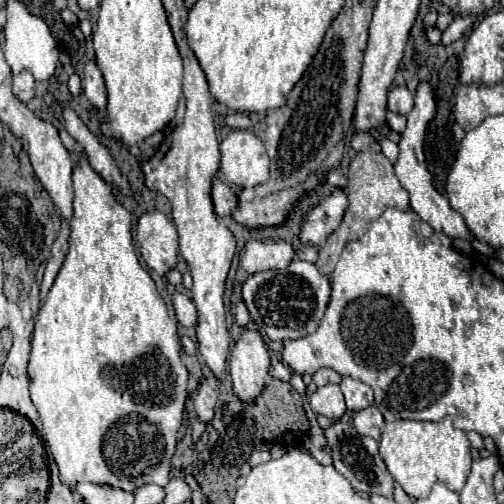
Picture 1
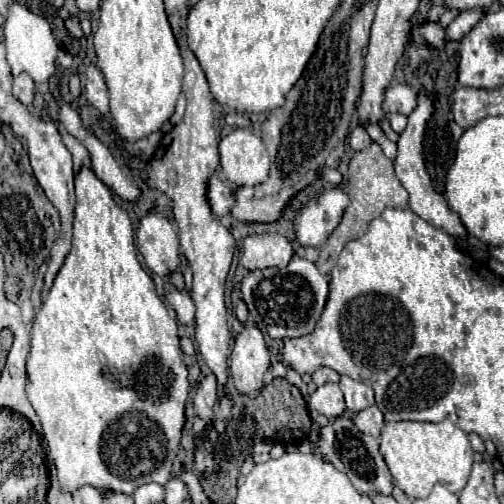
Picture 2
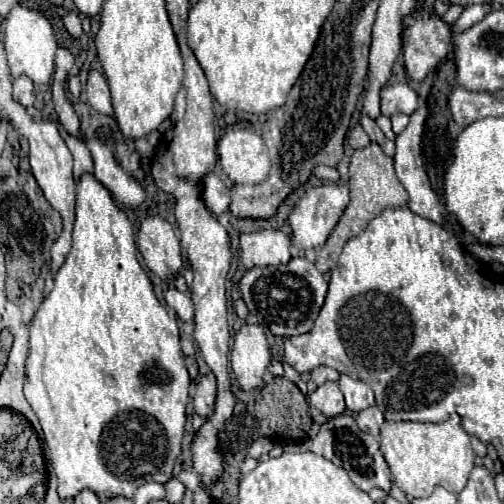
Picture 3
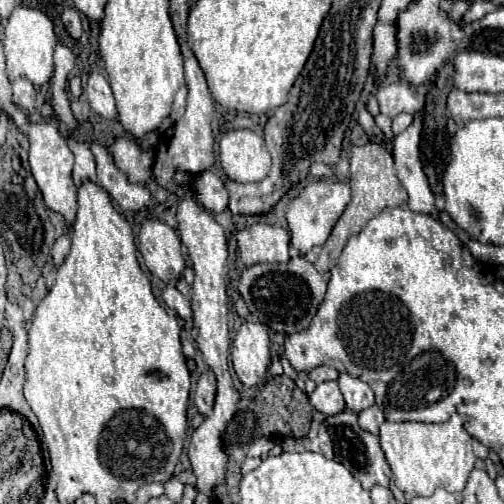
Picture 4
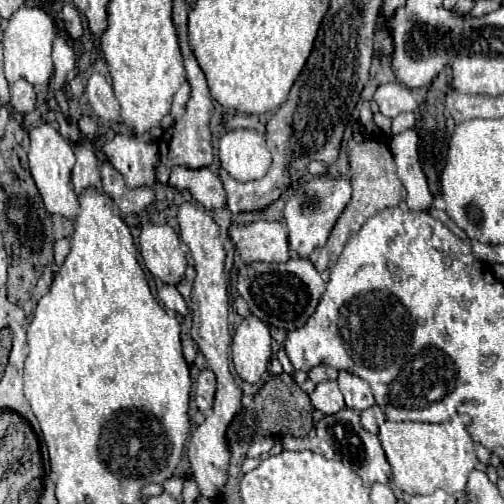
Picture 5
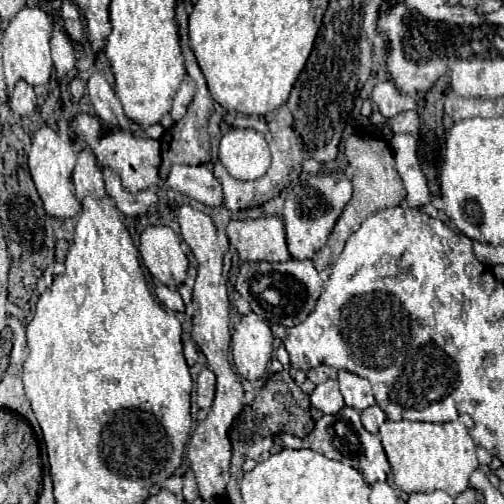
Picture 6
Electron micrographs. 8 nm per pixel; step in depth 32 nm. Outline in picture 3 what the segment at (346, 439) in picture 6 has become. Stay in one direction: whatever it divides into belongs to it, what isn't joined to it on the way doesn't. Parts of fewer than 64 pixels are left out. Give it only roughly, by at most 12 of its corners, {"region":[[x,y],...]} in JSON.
{"region":[[350,412],[328,418],[308,450],[364,492],[390,490],[380,442]]}

